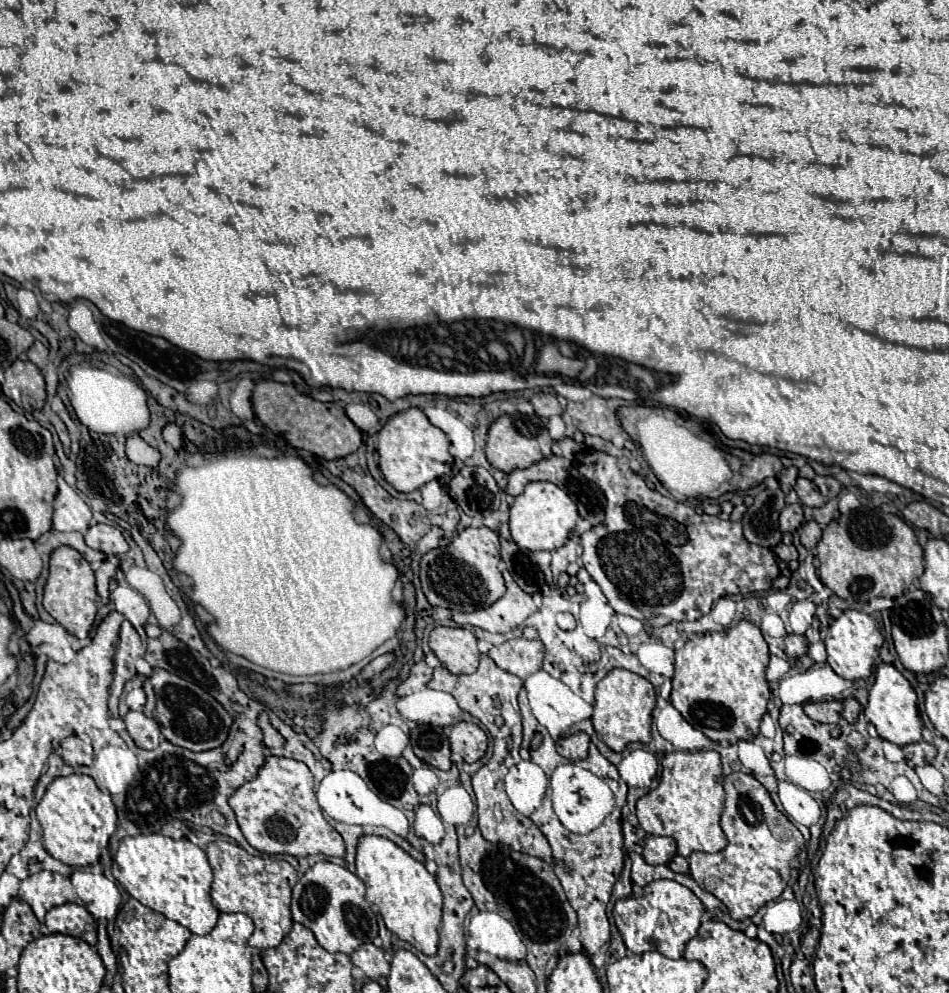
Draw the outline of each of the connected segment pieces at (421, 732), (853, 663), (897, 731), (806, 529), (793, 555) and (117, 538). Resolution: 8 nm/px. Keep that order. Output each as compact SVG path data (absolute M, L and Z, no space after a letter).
M417 725L415 729L411 729L411 747L415 755L427 765L437 767L437 769L451 767L449 739L441 727Z
M845 609L841 613L841 617L837 617L827 631L825 637L825 647L827 647L827 663L831 665L831 669L837 675L843 675L843 679L849 681L859 681L859 679L867 679L871 675L873 663L879 657L879 649L883 645L883 635L881 635L881 627L879 623L857 609Z
M879 665L875 673L875 683L869 691L869 705L865 707L865 717L875 725L881 739L891 741L899 747L917 743L921 739L923 721L917 709L917 695L909 681L893 667L893 665Z
M815 521L805 523L803 529L801 529L801 543L803 543L803 547L813 549L819 543L819 539L821 539L821 527Z
M779 543L774 548L774 554L783 561L791 561L798 559L797 549L793 545L786 545L784 543Z
M111 525L89 527L89 531L85 533L85 543L91 549L107 553L107 555L123 555L129 551L129 543L121 535L121 531Z

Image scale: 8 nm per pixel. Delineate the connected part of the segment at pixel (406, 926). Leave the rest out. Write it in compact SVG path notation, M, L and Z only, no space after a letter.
M363 835L357 847L357 877L367 885L367 897L379 907L391 933L429 957L437 955L443 895L435 877L427 873L423 863L409 857L401 847L385 837Z

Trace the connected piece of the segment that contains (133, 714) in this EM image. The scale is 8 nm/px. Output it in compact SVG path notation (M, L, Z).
M129 711L125 715L127 731L137 747L141 749L155 749L159 745L159 725L155 719L147 717L141 711Z

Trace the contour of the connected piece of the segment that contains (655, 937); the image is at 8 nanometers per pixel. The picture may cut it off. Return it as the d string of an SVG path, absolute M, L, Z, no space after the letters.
M659 879L649 883L643 889L641 897L625 897L619 899L613 907L615 925L623 937L625 947L631 953L659 951L669 959L681 959L685 943L697 935L701 925L703 905L701 901L683 885L667 879Z

